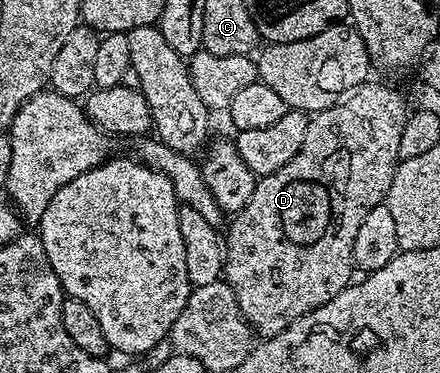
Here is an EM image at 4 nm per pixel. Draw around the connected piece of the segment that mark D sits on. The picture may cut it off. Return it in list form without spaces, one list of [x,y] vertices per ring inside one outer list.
[[[376,79],[366,81],[358,89],[336,101],[331,107],[320,109],[318,113],[310,116],[307,139],[303,139],[303,147],[299,147],[299,155],[295,155],[295,159],[291,159],[291,163],[279,167],[279,171],[260,178],[255,191],[251,191],[251,199],[247,199],[244,207],[228,222],[229,234],[226,232],[223,237],[225,246],[223,279],[233,288],[233,294],[239,303],[239,311],[244,315],[245,322],[253,328],[253,332],[258,338],[273,337],[279,331],[291,327],[291,323],[295,323],[295,319],[315,311],[315,307],[323,307],[323,303],[335,299],[335,295],[339,295],[339,291],[343,291],[354,280],[355,234],[359,232],[359,227],[363,224],[367,211],[371,207],[382,204],[389,193],[391,179],[397,170],[398,161],[401,160],[399,138],[403,135],[403,127],[407,123],[410,112],[410,106],[405,106],[405,97],[399,90],[392,89],[391,86],[384,85],[383,82],[376,81]]]

